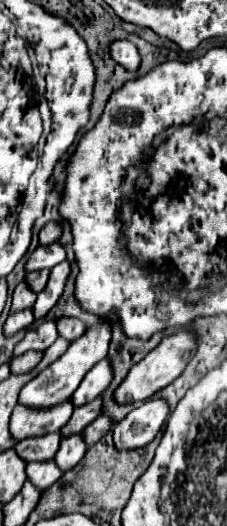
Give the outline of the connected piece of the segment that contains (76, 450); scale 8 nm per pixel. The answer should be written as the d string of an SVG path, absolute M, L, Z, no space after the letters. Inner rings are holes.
M74 434L74 436L68 436L68 438L62 438L60 442L60 450L56 452L54 456L54 462L56 466L66 472L70 468L74 468L86 454L86 446L84 446L84 440L80 438L80 434Z

